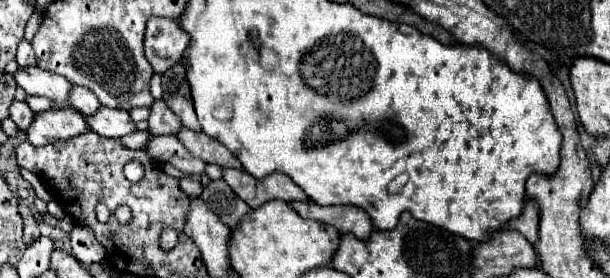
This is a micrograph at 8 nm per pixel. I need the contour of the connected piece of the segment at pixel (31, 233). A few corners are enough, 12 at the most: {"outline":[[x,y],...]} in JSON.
{"outline":[[24,203],[20,215],[24,219],[24,241],[30,245],[40,237],[34,215]]}

